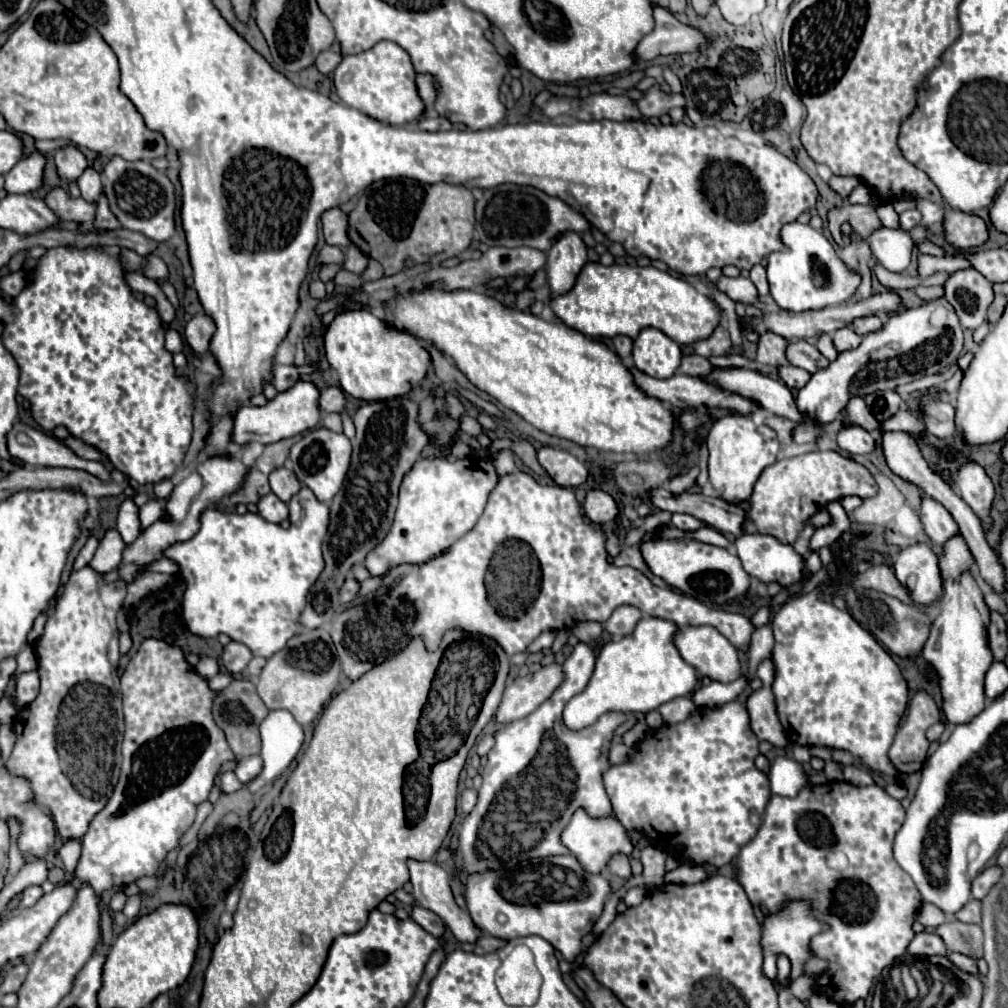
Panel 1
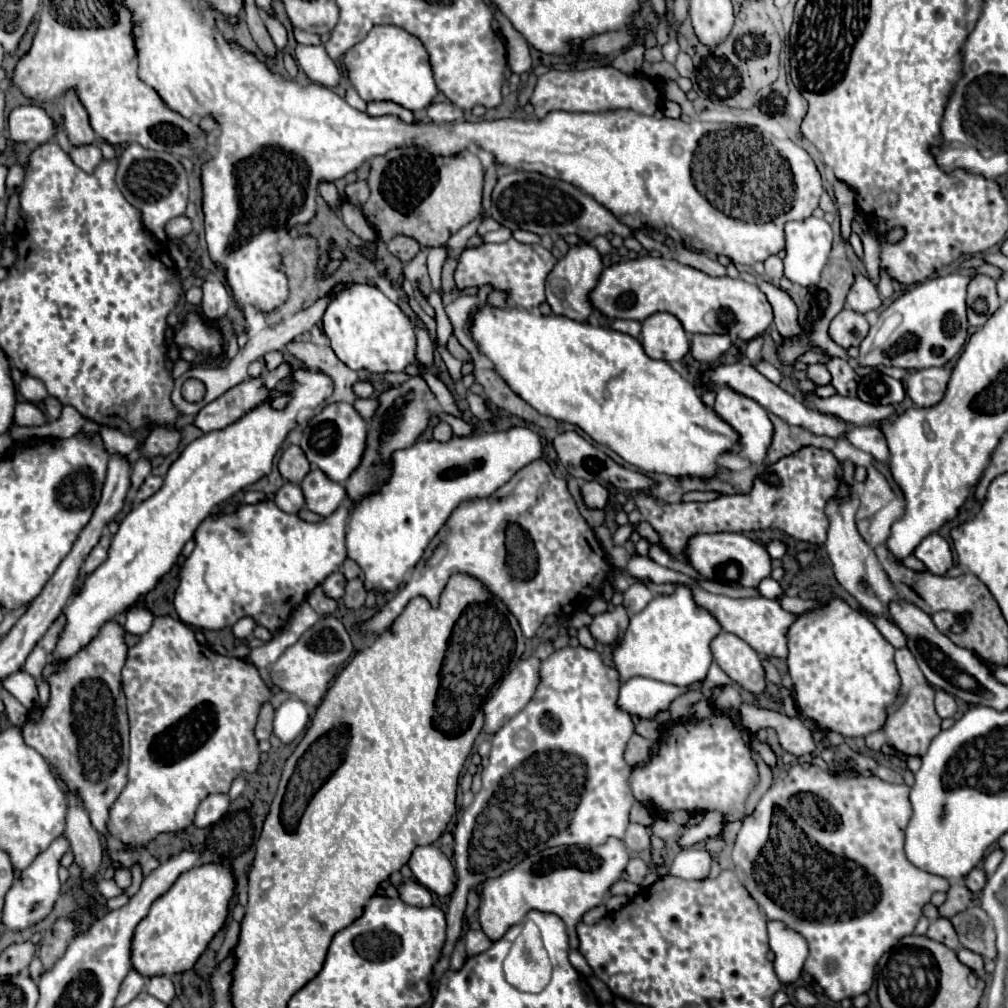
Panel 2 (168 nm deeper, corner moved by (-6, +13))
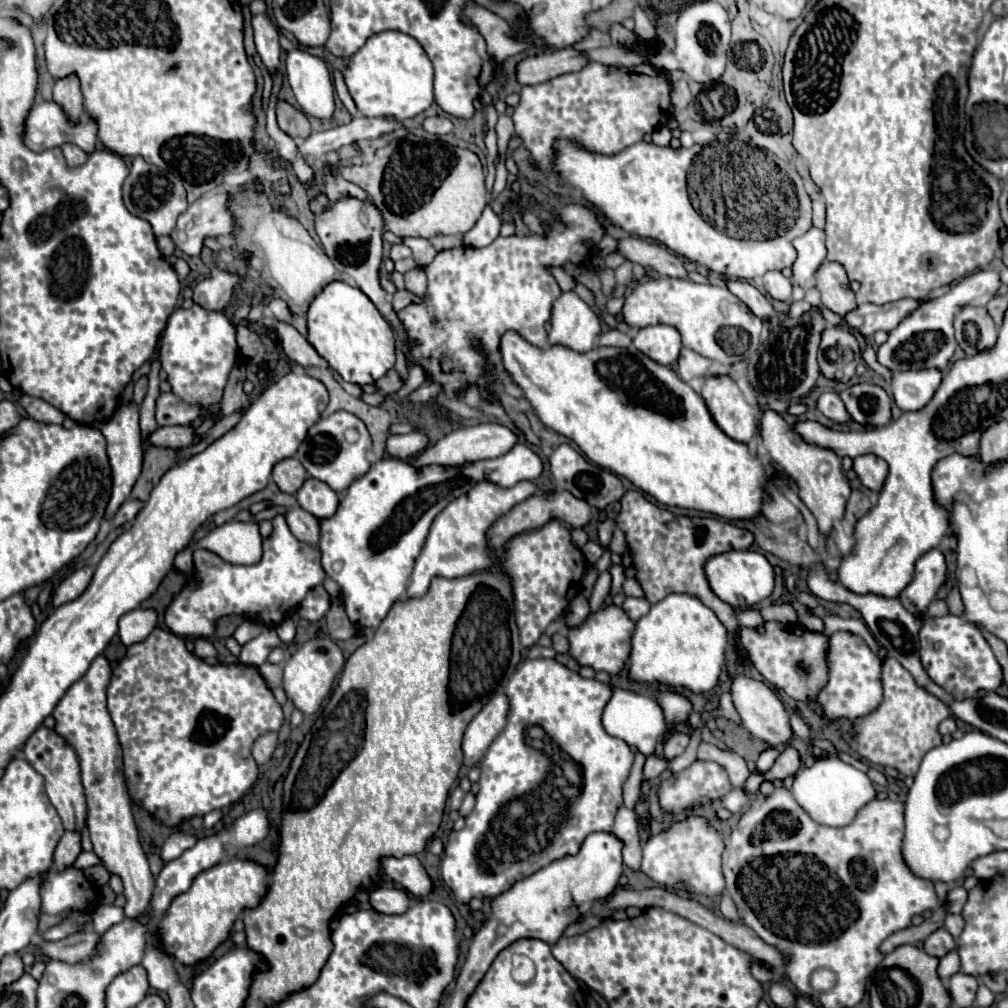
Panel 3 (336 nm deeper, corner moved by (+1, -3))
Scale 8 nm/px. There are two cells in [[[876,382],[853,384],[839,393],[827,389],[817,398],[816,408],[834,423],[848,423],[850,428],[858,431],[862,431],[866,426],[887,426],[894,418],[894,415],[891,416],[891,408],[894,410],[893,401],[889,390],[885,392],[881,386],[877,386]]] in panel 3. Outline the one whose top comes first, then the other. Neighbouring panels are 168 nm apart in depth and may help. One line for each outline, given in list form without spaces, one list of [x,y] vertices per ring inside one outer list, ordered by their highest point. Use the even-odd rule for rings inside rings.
[[[877,381],[872,383],[861,382],[853,384],[839,392],[839,396],[847,409],[847,413],[855,421],[856,424],[861,426],[883,427],[891,423],[894,415],[891,416],[891,408],[894,410],[893,401],[889,390],[885,392],[881,386],[877,386]]]
[[[827,389],[820,394],[819,398],[817,398],[816,408],[823,416],[826,416],[827,419],[829,418],[834,423],[848,423],[850,428],[858,431],[864,429],[864,426],[856,424],[851,416],[849,416],[839,393],[832,389]]]

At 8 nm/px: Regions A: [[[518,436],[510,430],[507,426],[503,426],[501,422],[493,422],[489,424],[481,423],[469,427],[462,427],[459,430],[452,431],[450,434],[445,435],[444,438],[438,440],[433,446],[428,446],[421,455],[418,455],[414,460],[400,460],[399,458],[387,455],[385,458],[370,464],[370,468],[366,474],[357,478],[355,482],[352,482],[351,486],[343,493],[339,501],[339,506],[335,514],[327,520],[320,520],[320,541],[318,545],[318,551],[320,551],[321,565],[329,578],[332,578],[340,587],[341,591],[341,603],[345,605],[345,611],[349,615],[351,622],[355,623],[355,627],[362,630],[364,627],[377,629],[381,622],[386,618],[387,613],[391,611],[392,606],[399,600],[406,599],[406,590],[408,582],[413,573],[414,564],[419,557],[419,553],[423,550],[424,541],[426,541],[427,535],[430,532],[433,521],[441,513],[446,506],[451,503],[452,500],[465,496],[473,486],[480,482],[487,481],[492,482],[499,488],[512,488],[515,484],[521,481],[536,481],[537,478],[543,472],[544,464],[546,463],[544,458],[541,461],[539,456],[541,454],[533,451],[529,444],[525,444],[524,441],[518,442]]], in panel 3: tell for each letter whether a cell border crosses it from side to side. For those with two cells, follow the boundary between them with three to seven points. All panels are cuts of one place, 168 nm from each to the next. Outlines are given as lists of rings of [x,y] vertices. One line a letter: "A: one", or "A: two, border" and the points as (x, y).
A: two, border (518, 442), (496, 458), (477, 459), (457, 466), (438, 463), (416, 466), (412, 460)

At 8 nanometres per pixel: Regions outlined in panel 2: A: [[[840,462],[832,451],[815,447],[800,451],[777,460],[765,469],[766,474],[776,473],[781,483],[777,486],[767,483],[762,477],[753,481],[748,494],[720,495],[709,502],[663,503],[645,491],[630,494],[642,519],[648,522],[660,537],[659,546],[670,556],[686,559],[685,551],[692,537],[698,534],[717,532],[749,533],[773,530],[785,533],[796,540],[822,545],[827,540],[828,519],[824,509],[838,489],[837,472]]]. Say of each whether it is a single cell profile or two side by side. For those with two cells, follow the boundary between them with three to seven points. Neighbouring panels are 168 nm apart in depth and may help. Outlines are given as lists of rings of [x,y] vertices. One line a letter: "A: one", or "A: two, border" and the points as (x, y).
A: one

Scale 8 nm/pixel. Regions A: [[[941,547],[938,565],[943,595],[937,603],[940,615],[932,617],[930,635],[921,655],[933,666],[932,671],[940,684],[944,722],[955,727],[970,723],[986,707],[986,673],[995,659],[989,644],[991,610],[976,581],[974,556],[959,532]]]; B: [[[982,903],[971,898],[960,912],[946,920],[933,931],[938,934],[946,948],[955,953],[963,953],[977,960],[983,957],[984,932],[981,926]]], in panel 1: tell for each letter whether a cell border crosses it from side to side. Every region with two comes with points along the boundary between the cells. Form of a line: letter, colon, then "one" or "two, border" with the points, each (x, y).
A: one
B: two, border (952, 917), (964, 922), (980, 924)

